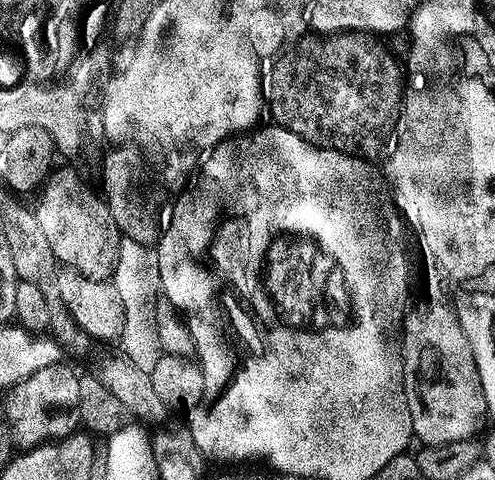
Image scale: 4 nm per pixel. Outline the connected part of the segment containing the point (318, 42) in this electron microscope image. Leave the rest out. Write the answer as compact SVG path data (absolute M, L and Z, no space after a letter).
M334 32L331 34L312 34L309 40L297 39L292 49L281 51L279 55L271 61L272 69L267 69L266 75L262 80L262 100L266 105L266 112L272 115L271 123L277 128L285 128L294 134L298 134L298 138L302 138L306 142L310 142L319 148L333 148L339 152L345 152L351 156L360 156L363 160L372 162L377 158L376 155L380 151L385 151L386 145L389 143L390 137L393 135L396 127L396 119L400 116L400 106L404 103L404 89L406 87L406 76L402 71L402 64L396 61L396 56L387 48L383 39L377 38L375 35L367 32Z

